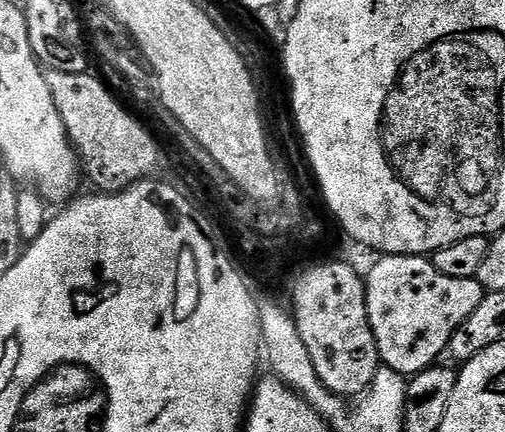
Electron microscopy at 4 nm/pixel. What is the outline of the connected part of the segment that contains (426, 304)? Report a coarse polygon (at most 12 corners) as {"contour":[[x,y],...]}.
{"contour":[[424,256],[367,273],[380,363],[412,378],[483,302]]}

